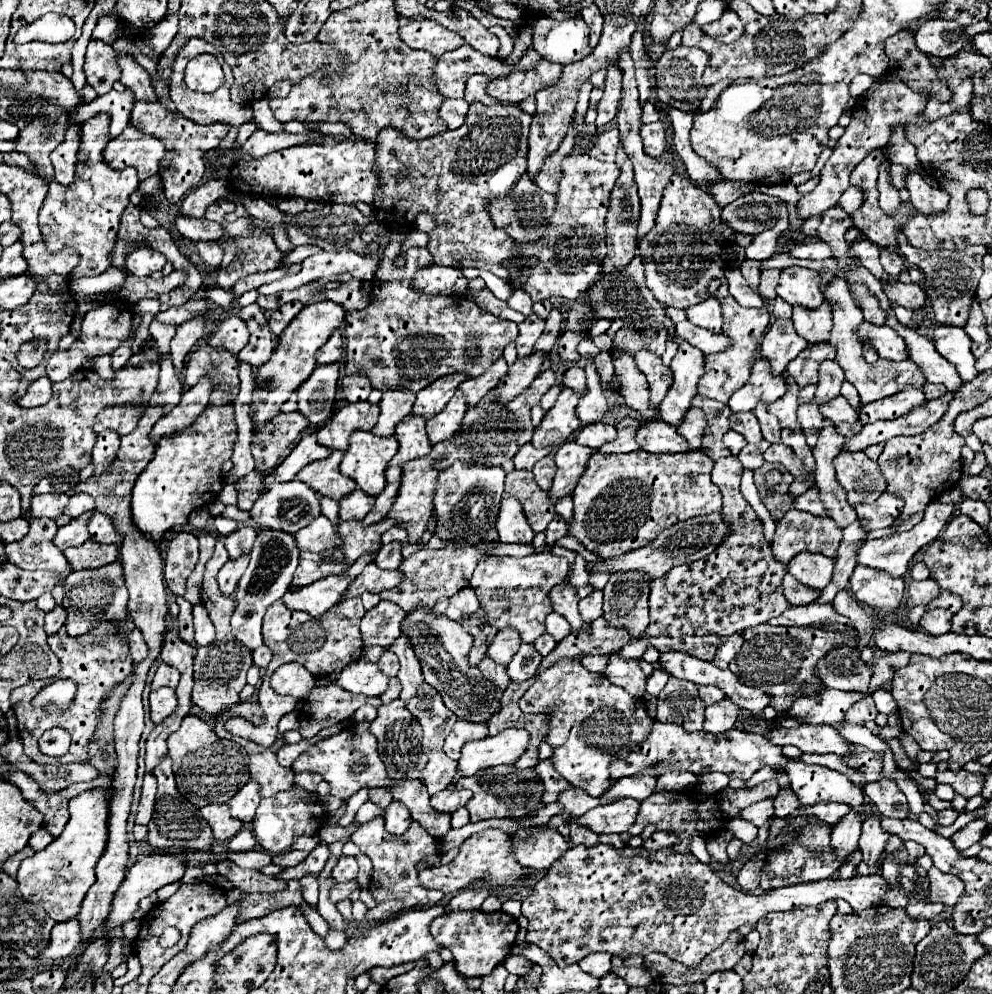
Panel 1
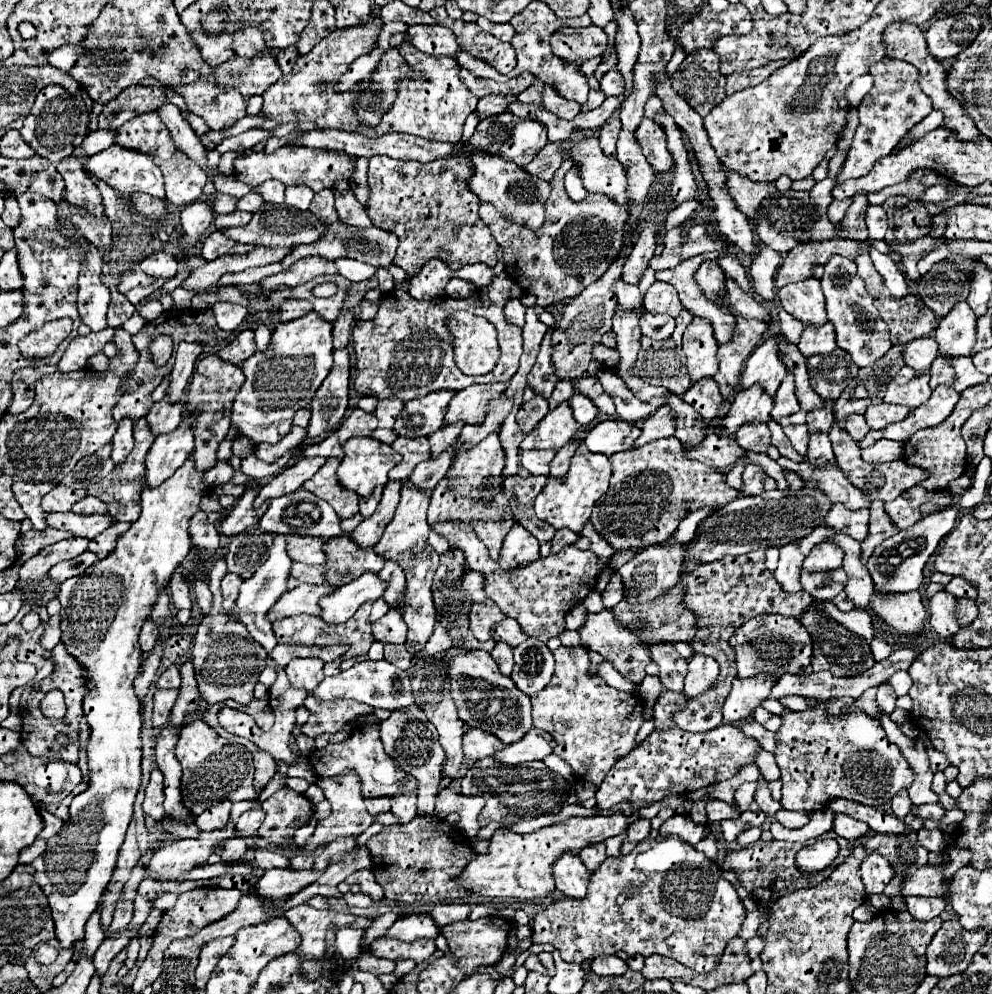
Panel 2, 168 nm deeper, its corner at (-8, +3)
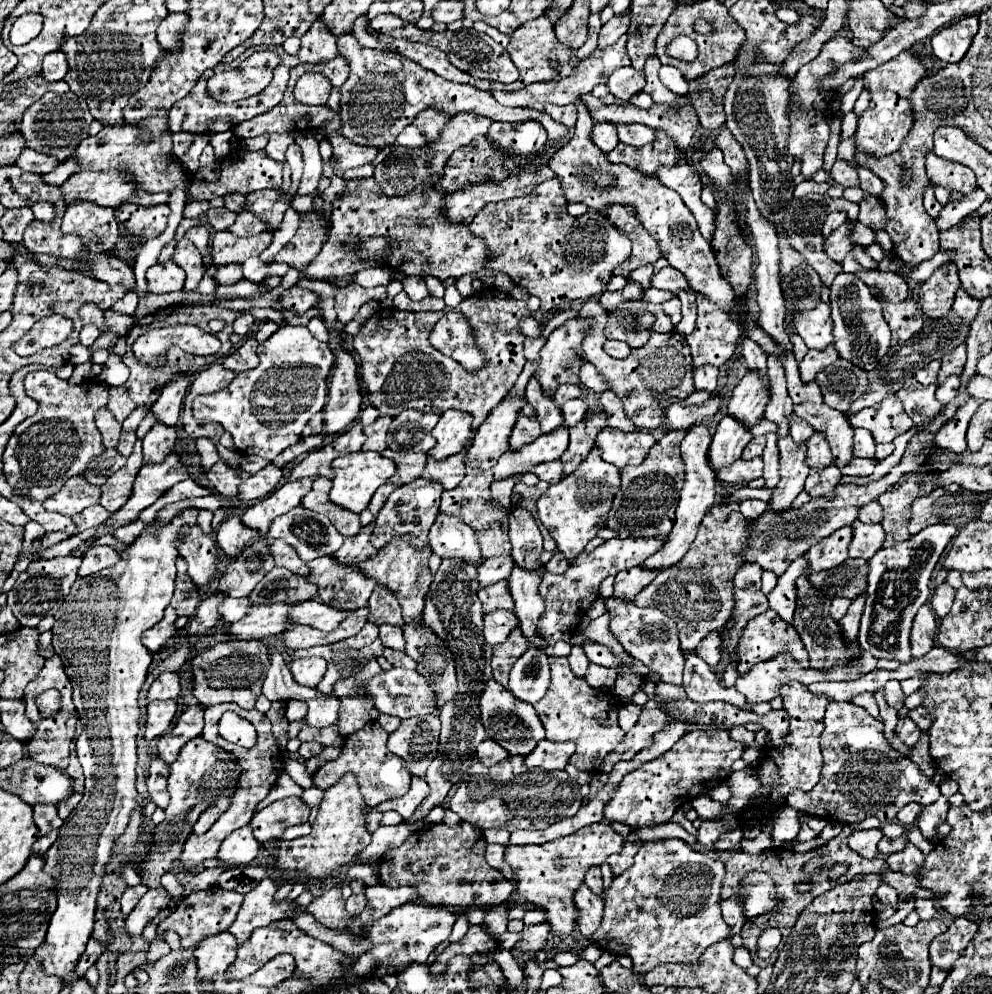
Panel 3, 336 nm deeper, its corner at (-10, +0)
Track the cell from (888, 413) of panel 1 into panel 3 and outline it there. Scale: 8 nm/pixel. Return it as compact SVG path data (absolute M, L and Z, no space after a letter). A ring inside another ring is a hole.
M890 394L872 408L856 412L848 420L852 426L870 430L876 442L892 442L896 436L908 432L914 426L914 422L908 418L904 406L900 406L900 400L894 394Z

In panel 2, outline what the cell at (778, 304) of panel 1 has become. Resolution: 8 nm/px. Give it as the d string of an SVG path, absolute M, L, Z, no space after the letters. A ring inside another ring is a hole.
M784 309L780 311L780 333L790 341L790 343L798 343L800 341L800 335L802 335L802 331L804 331L804 325L798 321L798 319L794 319L792 315L788 315Z

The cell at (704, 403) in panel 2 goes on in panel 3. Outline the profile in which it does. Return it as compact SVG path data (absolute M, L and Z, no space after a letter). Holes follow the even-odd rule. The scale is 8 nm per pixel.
M714 366L694 368L694 386L696 386L696 390L714 392L716 390L716 380L718 380L718 368L714 368Z

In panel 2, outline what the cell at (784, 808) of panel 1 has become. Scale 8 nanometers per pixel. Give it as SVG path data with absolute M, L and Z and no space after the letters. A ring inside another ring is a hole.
M818 705L816 709L806 709L802 713L794 713L790 709L784 709L780 713L782 727L776 731L778 747L774 749L776 763L782 771L782 807L794 809L794 811L820 811L830 803L830 799L850 799L862 805L870 805L874 809L890 811L890 799L910 787L914 781L912 767L902 759L902 753L896 745L892 745L886 739L886 733L882 731L882 725L878 719L866 715L860 709L842 707L838 715L828 713L828 705Z

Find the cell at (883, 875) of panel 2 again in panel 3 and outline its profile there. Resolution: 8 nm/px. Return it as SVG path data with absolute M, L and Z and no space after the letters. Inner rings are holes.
M882 882L880 886L878 886L878 890L876 890L876 896L884 902L884 904L890 904L890 906L896 906L896 898L898 898L898 892L890 886L890 884L886 884L886 882Z

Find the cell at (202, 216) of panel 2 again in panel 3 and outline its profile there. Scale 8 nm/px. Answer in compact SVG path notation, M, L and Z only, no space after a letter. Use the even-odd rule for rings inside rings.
M183 237L176 244L172 260L186 272L183 290L193 291L204 276L203 258L198 248L188 238Z

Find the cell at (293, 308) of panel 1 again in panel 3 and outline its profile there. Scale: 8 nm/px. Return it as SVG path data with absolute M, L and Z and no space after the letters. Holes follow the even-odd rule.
M290 288L282 294L282 306L298 316L306 314L310 308L314 308L318 304L318 296L310 290L302 290L302 288Z

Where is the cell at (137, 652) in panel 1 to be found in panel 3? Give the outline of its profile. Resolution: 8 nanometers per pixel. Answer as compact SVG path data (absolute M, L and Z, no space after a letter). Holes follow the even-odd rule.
M168 606L164 610L164 618L154 624L154 628L146 630L142 634L142 644L152 652L156 654L176 632L176 610L172 610L172 606Z

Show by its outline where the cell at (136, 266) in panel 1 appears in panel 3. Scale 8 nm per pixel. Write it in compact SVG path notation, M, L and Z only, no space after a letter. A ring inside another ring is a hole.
M168 260L164 264L150 266L146 272L146 278L148 278L148 288L152 294L166 294L166 292L182 290L186 274L178 264Z

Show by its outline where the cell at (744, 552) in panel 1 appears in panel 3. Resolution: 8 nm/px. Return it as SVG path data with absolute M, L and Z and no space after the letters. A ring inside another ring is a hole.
M744 562L736 574L734 574L734 608L732 608L732 614L728 618L728 622L720 628L720 638L722 638L722 650L726 652L728 656L728 664L726 664L726 670L722 674L722 686L724 688L732 688L736 678L740 676L738 672L738 662L736 662L736 644L738 644L738 638L744 630L744 626L756 618L758 614L766 612L770 606L768 606L768 598L766 594L762 592L762 566L760 564L752 564L752 562Z

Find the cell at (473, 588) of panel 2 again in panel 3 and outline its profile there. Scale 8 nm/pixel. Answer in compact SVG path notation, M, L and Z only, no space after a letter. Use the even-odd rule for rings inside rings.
M496 556L496 558L484 560L484 564L478 568L480 586L486 588L486 586L492 586L492 584L508 578L512 566L514 566L512 556Z

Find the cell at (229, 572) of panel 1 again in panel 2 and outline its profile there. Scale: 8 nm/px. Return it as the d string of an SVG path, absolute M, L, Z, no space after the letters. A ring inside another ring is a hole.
M228 573L224 579L222 579L222 613L230 613L234 603L236 603L236 597L238 597L238 589L242 585L242 577L238 575L232 575Z

